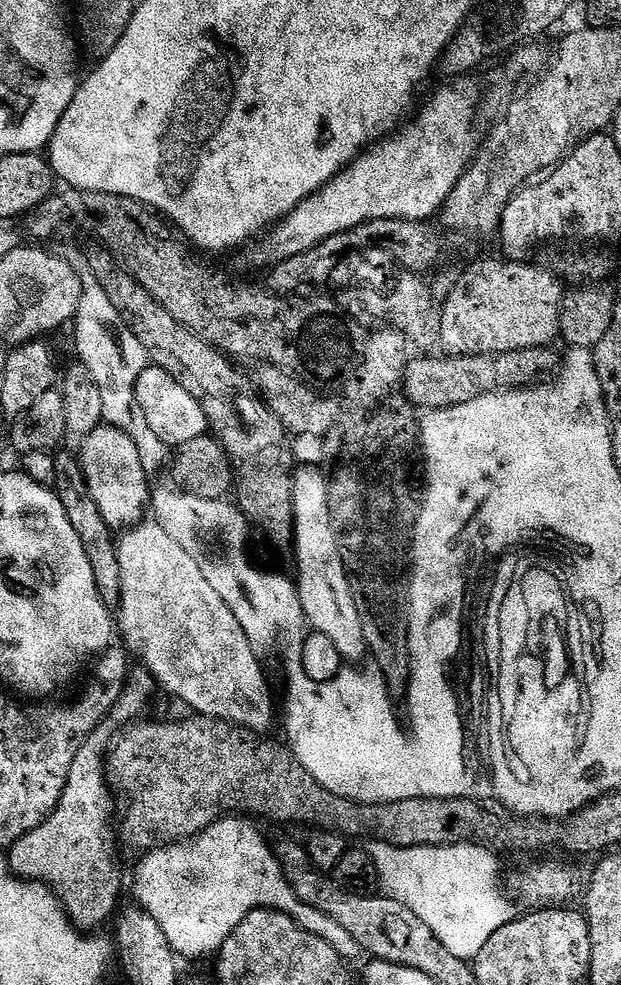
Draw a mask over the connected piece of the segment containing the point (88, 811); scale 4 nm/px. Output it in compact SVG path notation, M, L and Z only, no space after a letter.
M97 730L88 735L86 742L78 750L66 778L56 809L34 830L30 830L18 843L7 849L8 866L13 876L21 880L30 880L46 884L56 894L68 919L80 930L96 928L113 919L117 911L116 899L120 896L120 876L116 873L116 864L108 853L108 844L104 841L104 819L108 816L108 798L110 794L104 779L104 761L106 758L106 736Z

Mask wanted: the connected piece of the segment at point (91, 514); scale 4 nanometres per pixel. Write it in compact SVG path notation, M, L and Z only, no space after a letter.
M75 455L56 456L54 491L56 497L62 502L62 510L66 510L66 516L70 520L70 525L74 526L74 531L78 534L83 549L86 550L86 558L90 558L90 570L94 570L94 582L98 586L101 598L109 606L117 605L119 603L120 571L117 568L118 556L114 532L102 518L98 510L98 502L90 498L88 483L83 470L80 469L80 461Z

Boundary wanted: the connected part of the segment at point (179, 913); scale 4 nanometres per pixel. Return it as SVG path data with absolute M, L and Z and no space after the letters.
M232 814L211 824L205 832L200 833L201 849L195 860L186 862L172 862L174 852L167 846L158 847L147 853L144 860L136 868L135 895L139 903L146 903L146 890L152 888L152 880L162 880L160 898L170 900L170 914L168 904L164 902L164 918L160 924L165 932L168 945L180 958L186 956L208 956L219 953L226 942L226 938L256 908L274 908L278 912L285 912L297 921L301 928L310 934L322 938L345 961L353 962L361 959L362 953L358 942L321 912L315 912L306 906L294 894L291 884L284 876L284 869L274 848L264 841L264 836L248 818L241 818Z

